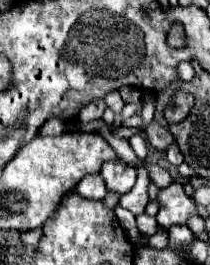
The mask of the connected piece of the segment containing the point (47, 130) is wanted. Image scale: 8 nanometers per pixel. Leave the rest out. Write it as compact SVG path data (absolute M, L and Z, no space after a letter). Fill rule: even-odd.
M51 117L43 127L41 127L41 135L59 135L59 133L65 133L67 131L67 125L61 121L61 119L57 119L57 117Z

